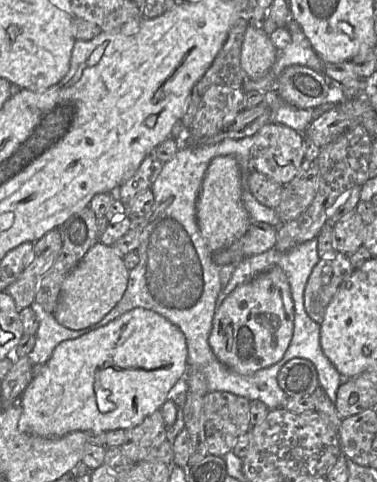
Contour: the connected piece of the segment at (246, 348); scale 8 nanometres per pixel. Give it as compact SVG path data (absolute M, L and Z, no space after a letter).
M276 266L236 287L216 309L209 344L217 359L238 374L250 375L282 359L293 336L294 303L287 276Z

